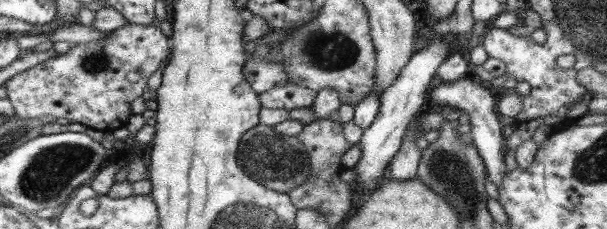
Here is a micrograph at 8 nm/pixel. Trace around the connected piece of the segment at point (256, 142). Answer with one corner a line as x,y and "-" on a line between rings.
258,124
248,130
239,140
236,153
236,164
252,180
259,182
264,188
276,192
287,193
304,183
311,174
310,157
303,142
294,136
283,136
274,128

